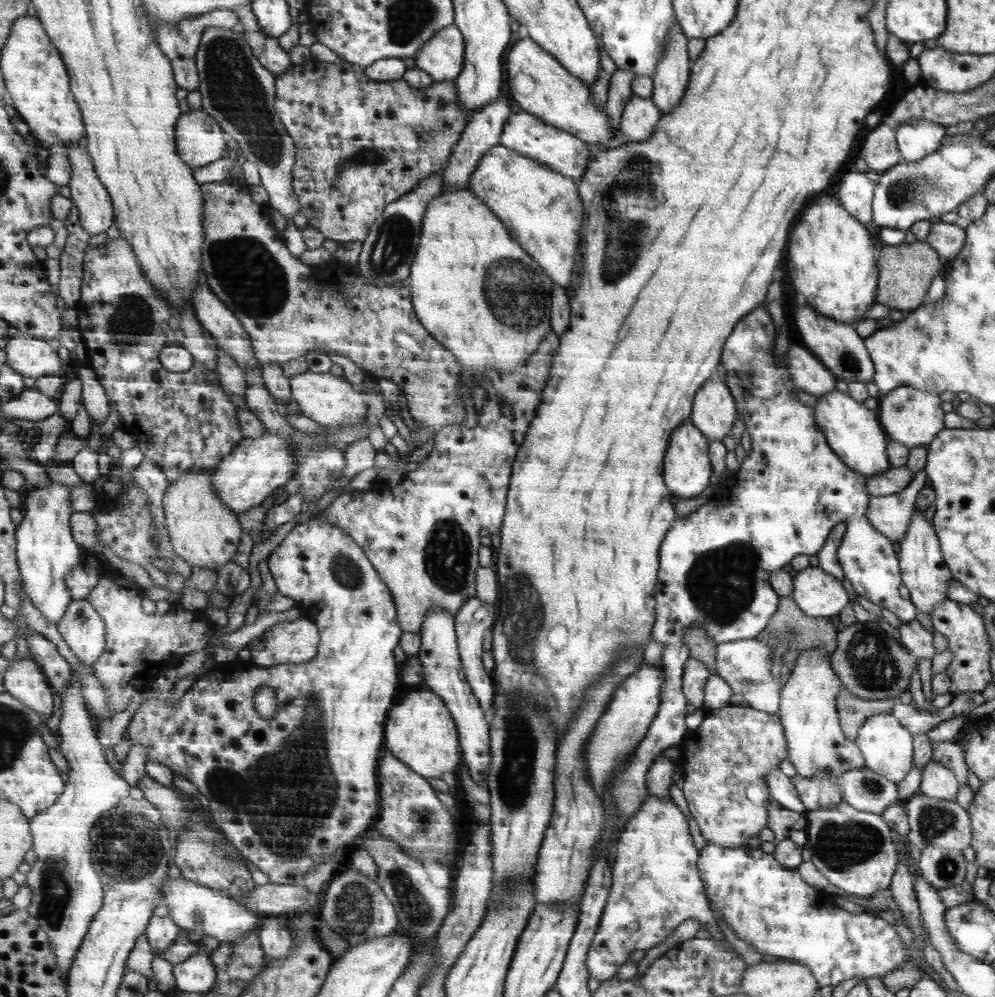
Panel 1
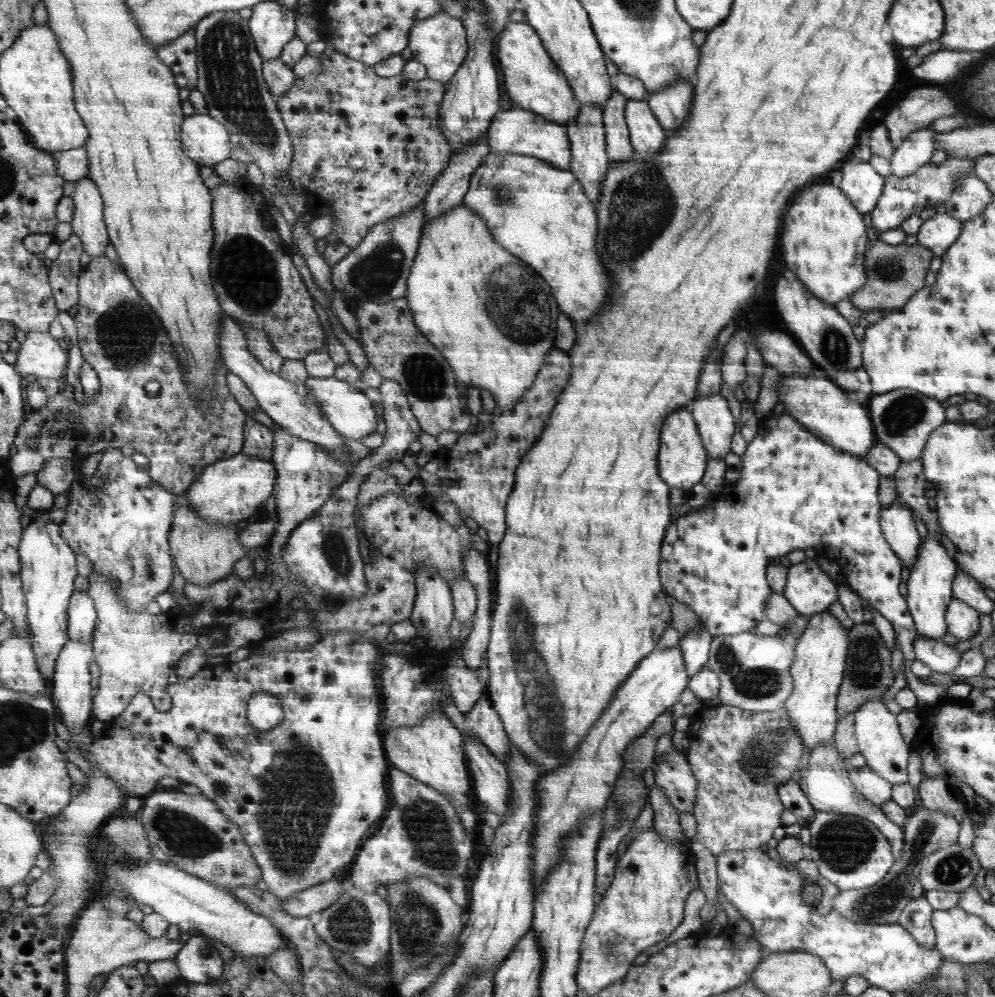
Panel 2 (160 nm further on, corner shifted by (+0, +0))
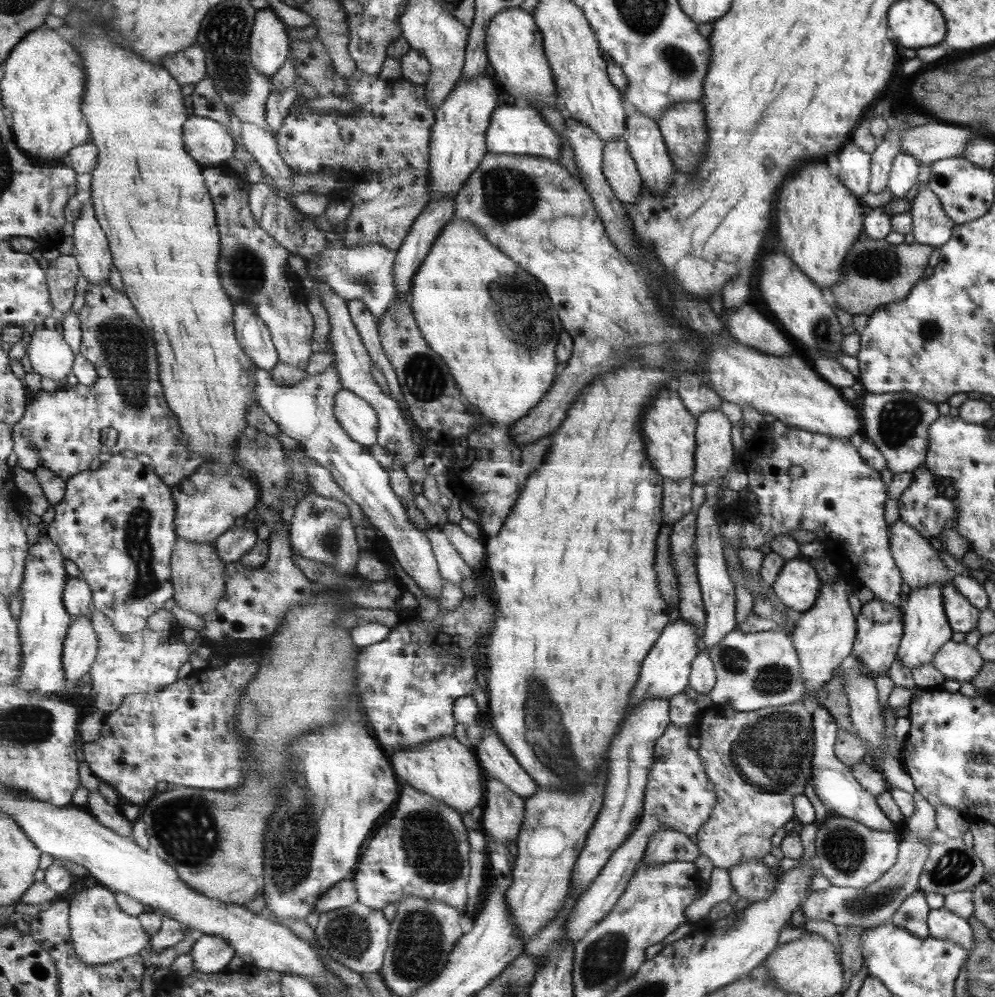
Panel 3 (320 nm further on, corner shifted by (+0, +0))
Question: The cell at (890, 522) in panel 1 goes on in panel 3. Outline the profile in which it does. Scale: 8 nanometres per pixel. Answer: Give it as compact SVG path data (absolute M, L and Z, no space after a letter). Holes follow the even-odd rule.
M898 518L893 526L887 527L887 532L889 548L905 579L907 591L945 584L948 578L952 578L937 557L937 551L911 525Z

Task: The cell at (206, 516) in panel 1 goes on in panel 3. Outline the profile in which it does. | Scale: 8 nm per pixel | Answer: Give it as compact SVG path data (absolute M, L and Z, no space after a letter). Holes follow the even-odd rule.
M180 538L172 556L174 600L185 610L204 618L218 608L226 591L226 562L216 553L214 542L189 542Z

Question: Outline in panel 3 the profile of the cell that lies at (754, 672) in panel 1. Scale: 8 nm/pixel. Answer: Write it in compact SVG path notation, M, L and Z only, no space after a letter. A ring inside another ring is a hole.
M733 630L707 652L716 673L716 683L708 692L712 706L751 712L758 708L781 707L804 700L805 685L800 673L799 654L793 648L787 632L767 630L743 633Z

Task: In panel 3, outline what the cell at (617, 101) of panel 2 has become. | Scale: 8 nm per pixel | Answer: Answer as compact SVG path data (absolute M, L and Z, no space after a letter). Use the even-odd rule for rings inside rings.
M621 138L602 148L601 170L612 195L622 206L632 206L642 197L642 180L636 163Z

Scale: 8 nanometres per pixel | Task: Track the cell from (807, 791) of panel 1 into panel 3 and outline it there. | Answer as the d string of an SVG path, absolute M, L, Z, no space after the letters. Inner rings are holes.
M819 706L813 710L811 715L814 738L811 786L813 786L817 798L833 815L856 821L877 832L895 835L895 824L887 820L887 817L881 812L875 797L854 779L850 767L844 766L835 758L833 747L837 726L831 713Z

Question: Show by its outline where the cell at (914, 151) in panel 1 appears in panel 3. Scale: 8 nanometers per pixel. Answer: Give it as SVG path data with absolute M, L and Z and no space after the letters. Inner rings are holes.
M897 153L888 174L886 187L893 195L893 198L903 198L907 190L915 184L918 166L916 157L909 156L907 153Z

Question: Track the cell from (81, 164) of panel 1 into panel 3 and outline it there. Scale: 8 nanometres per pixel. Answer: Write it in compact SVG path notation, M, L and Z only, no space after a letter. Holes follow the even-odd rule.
M88 200L84 206L81 218L75 224L76 229L72 236L74 239L74 253L77 257L80 271L86 277L89 284L104 284L111 280L114 258L110 242L100 220L96 217L96 208L92 200Z

